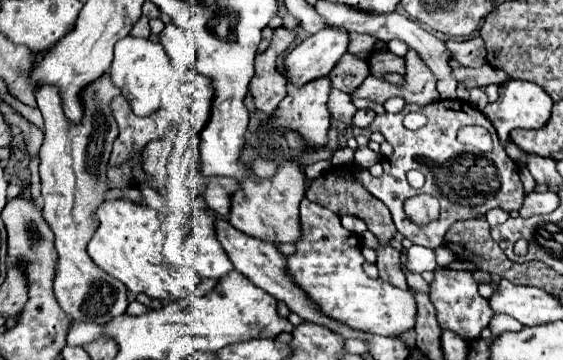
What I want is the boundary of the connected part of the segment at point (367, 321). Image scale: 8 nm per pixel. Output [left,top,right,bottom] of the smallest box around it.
[286,199,416,337]

